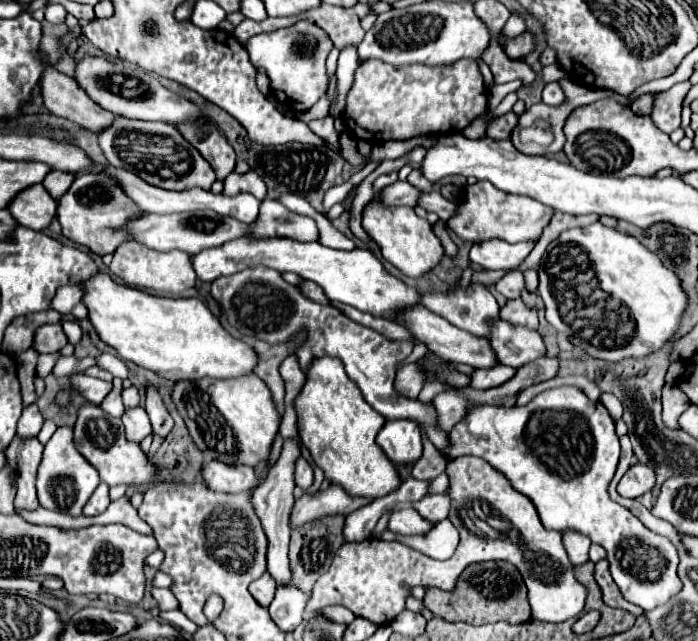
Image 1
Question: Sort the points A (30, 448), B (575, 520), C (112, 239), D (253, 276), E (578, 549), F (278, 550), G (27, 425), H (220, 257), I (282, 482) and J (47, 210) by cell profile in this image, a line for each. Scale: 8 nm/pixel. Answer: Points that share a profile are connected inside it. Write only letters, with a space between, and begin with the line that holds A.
A
B
C
D
E
F I
G
H
J

